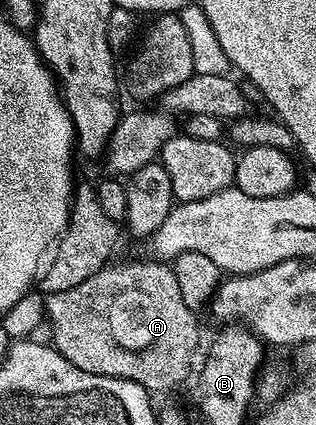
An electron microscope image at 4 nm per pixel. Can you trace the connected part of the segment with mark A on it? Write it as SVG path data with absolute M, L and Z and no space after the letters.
M151 260L118 265L110 263L69 291L47 296L45 314L48 328L52 331L53 348L72 366L87 374L126 379L135 386L142 385L152 391L170 389L187 377L200 343L197 316L183 302L171 266L164 261Z

